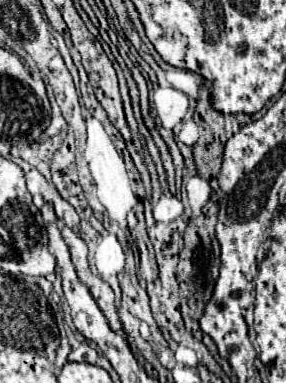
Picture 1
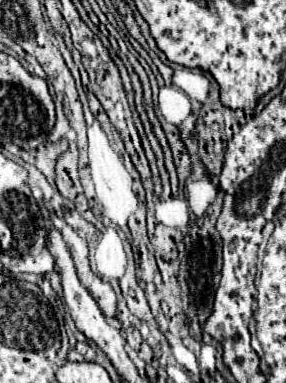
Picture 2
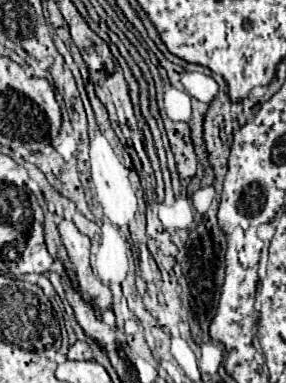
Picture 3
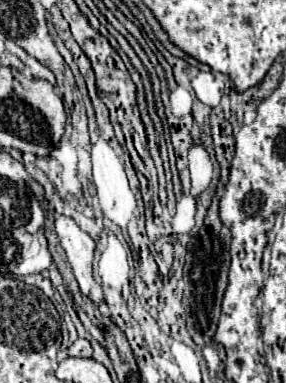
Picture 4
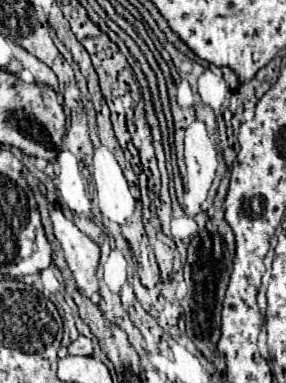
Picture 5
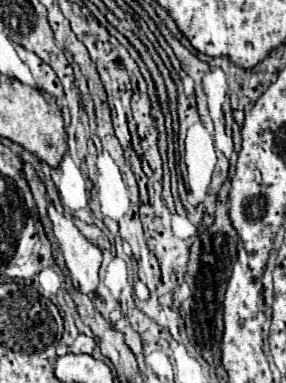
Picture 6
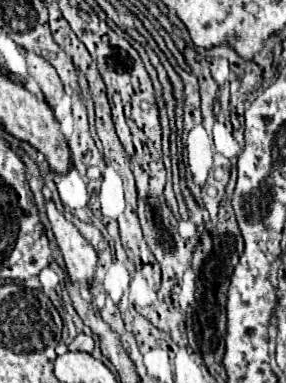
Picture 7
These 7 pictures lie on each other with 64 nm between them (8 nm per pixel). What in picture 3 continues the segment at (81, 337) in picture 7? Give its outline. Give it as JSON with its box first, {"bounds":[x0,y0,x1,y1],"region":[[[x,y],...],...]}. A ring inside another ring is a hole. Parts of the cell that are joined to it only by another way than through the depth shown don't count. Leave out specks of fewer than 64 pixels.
{"bounds":[66,340,92,360],"region":[[[78,340],[76,344],[70,346],[68,354],[66,354],[70,360],[92,360],[92,350],[88,346],[88,342],[82,342]]]}

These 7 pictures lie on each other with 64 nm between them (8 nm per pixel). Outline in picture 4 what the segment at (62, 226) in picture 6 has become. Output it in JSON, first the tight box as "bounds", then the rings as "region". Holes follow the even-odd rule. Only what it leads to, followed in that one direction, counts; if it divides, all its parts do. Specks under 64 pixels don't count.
{"bounds":[54,216,104,304],"region":[[[66,216],[56,218],[54,230],[72,266],[72,272],[78,280],[80,292],[88,296],[92,302],[100,304],[104,300],[102,288],[92,276],[92,260],[94,260],[96,242],[86,232],[82,232],[72,218],[66,218]]]}

